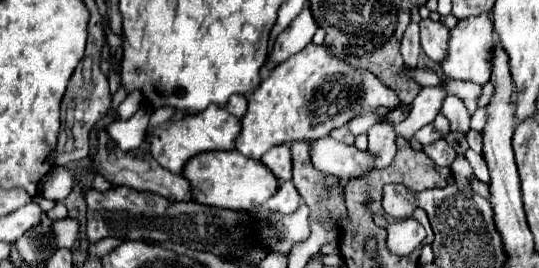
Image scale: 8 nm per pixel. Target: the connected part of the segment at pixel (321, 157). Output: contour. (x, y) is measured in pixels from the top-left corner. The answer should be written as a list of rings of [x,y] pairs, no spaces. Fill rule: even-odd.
[[[319,138],[311,142],[313,166],[321,172],[335,174],[343,180],[363,178],[375,170],[377,154],[369,150],[359,150],[355,146],[337,142],[333,138]]]

